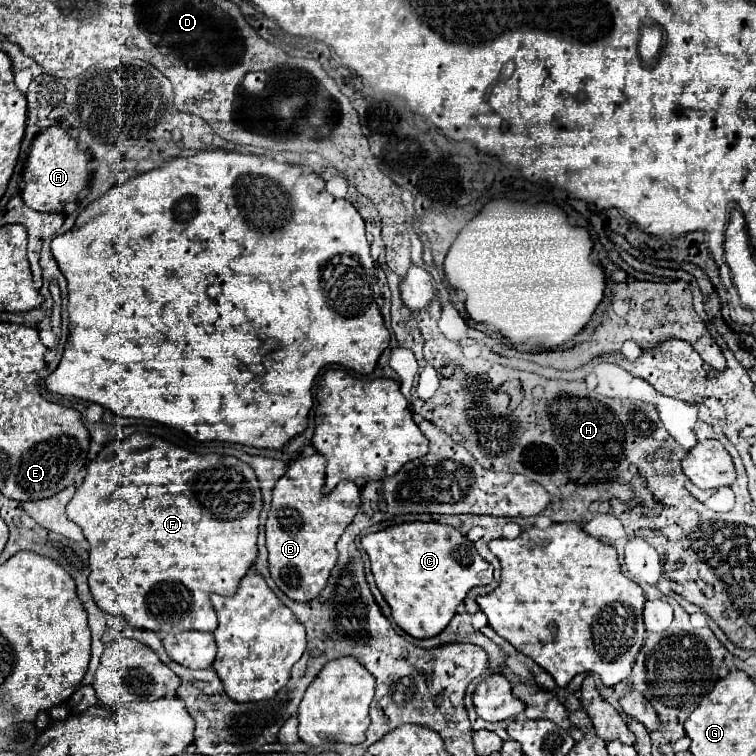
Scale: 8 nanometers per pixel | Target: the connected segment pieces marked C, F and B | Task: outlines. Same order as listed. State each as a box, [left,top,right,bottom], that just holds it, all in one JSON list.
[[361,521,493,639],[67,435,263,633],[265,453,361,603]]

